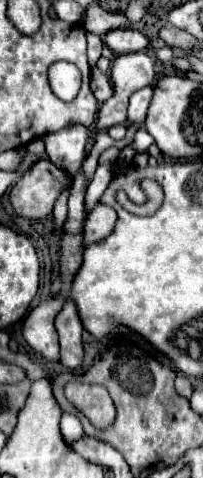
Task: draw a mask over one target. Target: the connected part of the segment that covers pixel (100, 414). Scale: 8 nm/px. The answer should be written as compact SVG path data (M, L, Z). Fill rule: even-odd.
M68 383L68 401L82 411L98 429L106 429L116 419L114 403L102 385Z

